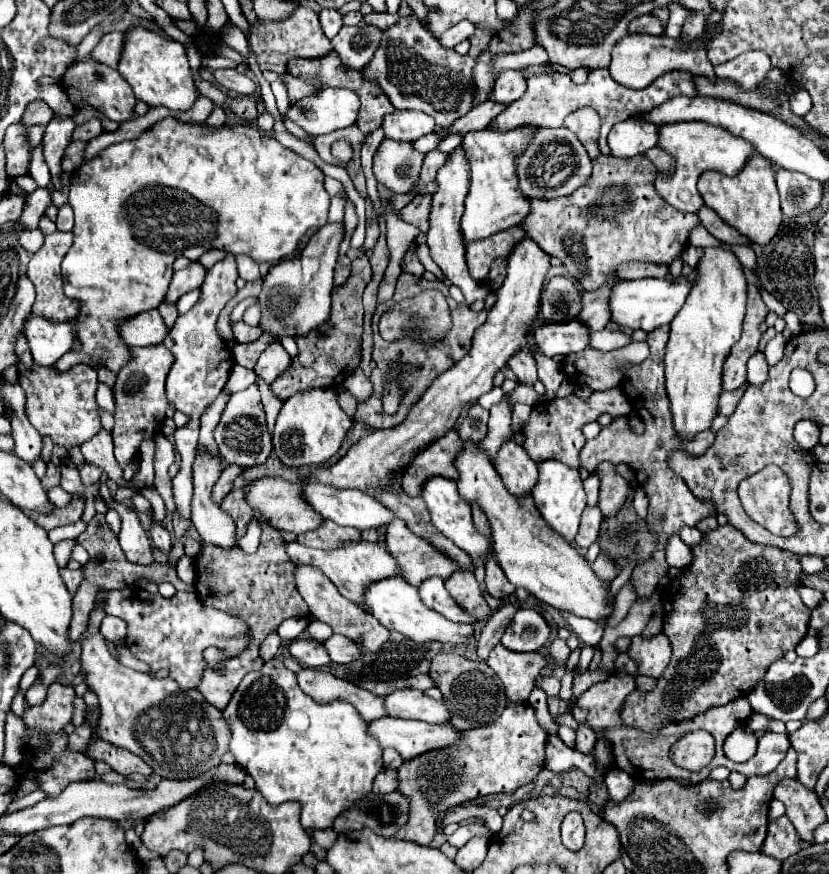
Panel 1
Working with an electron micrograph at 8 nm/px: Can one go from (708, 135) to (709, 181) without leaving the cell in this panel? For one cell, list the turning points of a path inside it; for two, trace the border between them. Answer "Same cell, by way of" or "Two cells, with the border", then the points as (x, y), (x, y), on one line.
Two cells, with the border (705, 203), (697, 187), (699, 177), (705, 171), (720, 171), (723, 175), (728, 176), (737, 175), (745, 167), (745, 163), (755, 151)

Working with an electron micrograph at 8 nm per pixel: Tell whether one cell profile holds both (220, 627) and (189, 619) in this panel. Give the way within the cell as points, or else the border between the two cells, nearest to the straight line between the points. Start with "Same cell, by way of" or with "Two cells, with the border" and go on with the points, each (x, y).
Same cell, by way of (205, 619)

